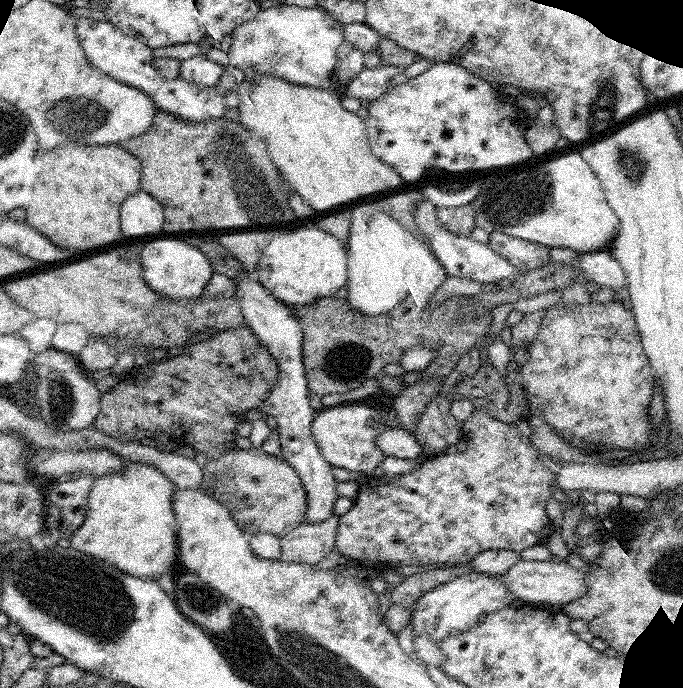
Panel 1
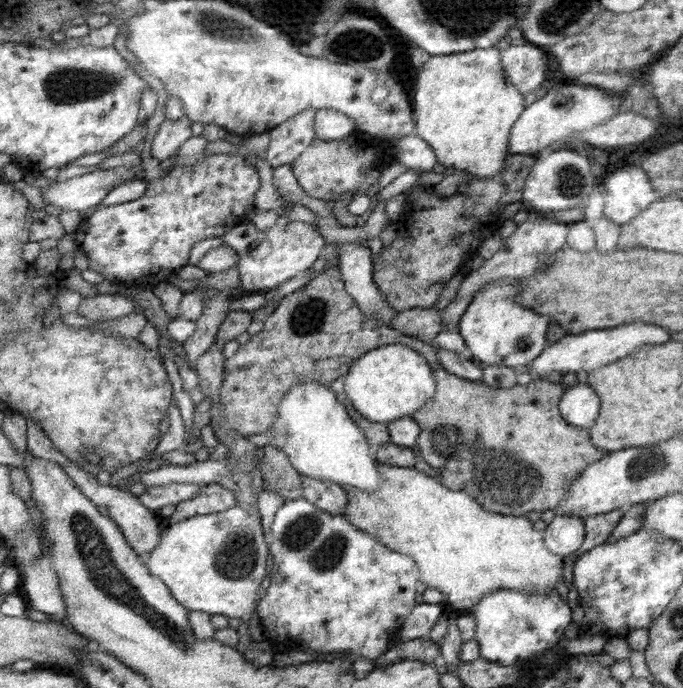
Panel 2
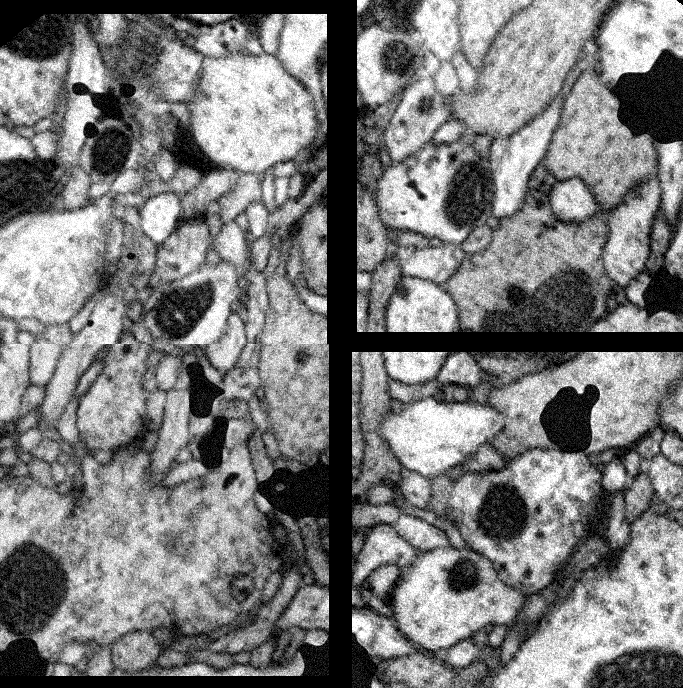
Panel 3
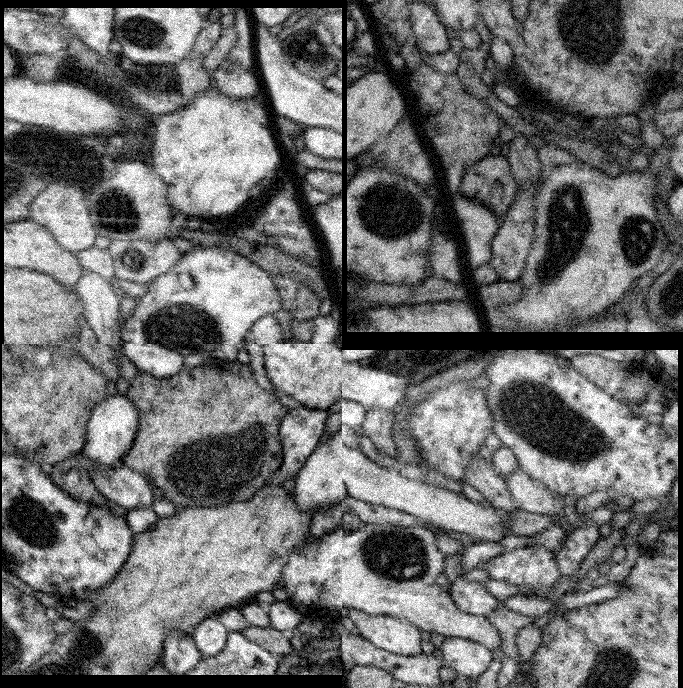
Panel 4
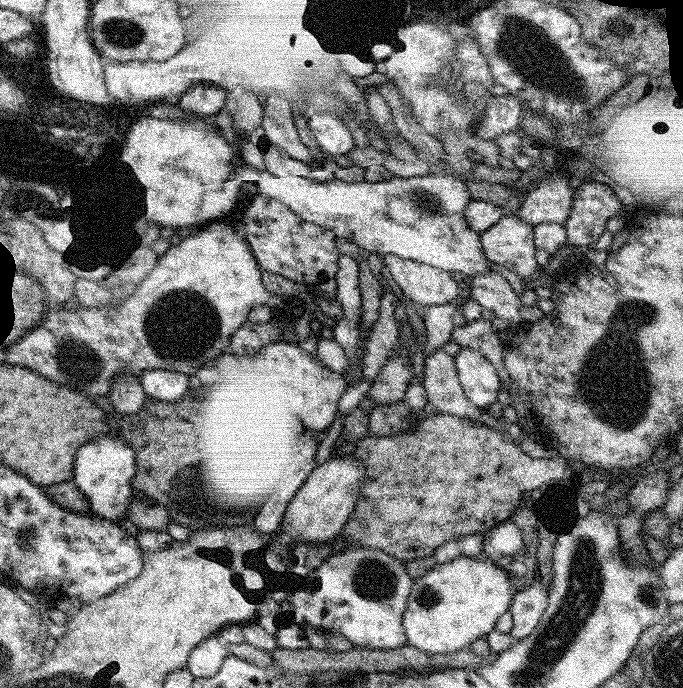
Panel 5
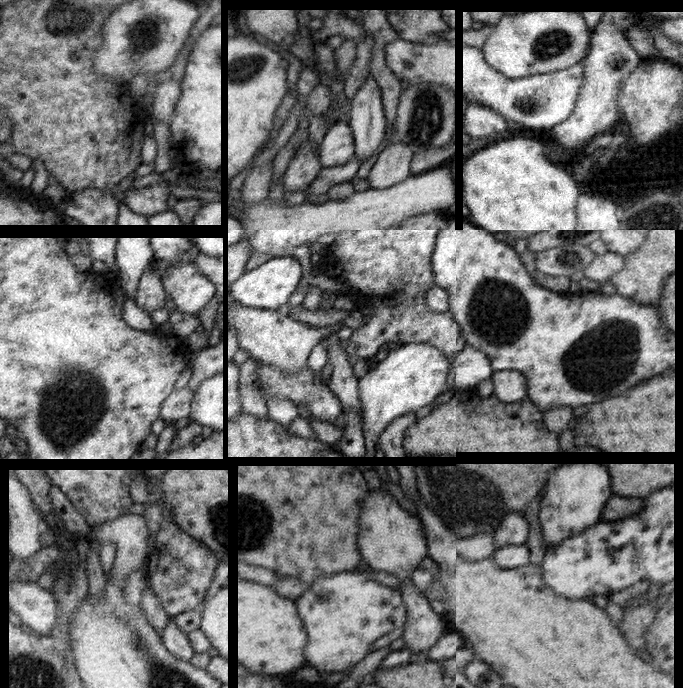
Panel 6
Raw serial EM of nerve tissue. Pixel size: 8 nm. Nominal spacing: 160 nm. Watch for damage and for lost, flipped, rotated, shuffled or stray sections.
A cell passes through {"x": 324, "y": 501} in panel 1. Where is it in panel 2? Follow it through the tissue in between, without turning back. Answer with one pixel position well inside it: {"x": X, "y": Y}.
{"x": 354, "y": 262}

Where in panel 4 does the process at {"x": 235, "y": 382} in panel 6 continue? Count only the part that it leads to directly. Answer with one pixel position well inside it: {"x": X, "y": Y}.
{"x": 459, "y": 9}

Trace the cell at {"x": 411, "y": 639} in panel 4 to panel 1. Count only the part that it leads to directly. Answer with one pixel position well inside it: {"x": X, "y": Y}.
{"x": 347, "y": 434}

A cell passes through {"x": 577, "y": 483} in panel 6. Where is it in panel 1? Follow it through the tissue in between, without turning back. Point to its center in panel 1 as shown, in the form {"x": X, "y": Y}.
{"x": 141, "y": 219}

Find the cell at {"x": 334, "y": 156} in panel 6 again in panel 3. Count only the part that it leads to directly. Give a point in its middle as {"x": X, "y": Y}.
{"x": 158, "y": 216}

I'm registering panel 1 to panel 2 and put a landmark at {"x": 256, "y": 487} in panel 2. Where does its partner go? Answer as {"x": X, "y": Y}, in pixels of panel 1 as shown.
{"x": 476, "y": 238}

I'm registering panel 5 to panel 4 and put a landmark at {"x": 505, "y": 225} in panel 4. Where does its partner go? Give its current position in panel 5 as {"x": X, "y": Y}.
{"x": 528, "y": 573}

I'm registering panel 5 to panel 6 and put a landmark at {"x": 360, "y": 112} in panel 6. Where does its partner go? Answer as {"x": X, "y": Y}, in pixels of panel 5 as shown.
{"x": 311, "y": 104}

